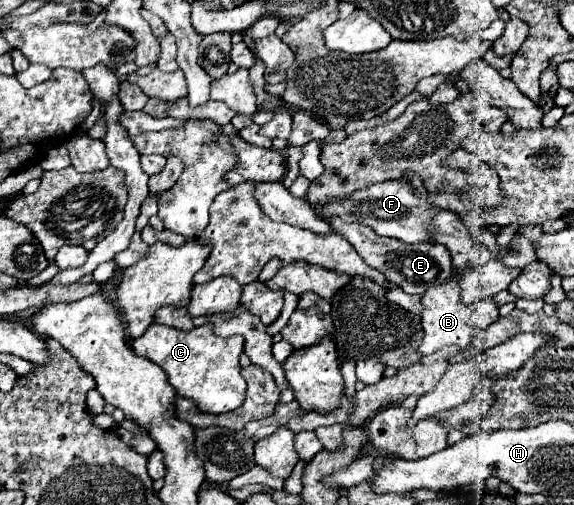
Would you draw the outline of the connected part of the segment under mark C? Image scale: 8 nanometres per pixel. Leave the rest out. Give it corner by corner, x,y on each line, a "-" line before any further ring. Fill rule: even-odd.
151,324
151,328
147,328
147,332
133,342
133,352
159,364
177,394
195,400
203,412
225,414
245,402
247,384
239,366
239,354
243,352
241,336
219,338
213,334
211,324
193,328
189,332

